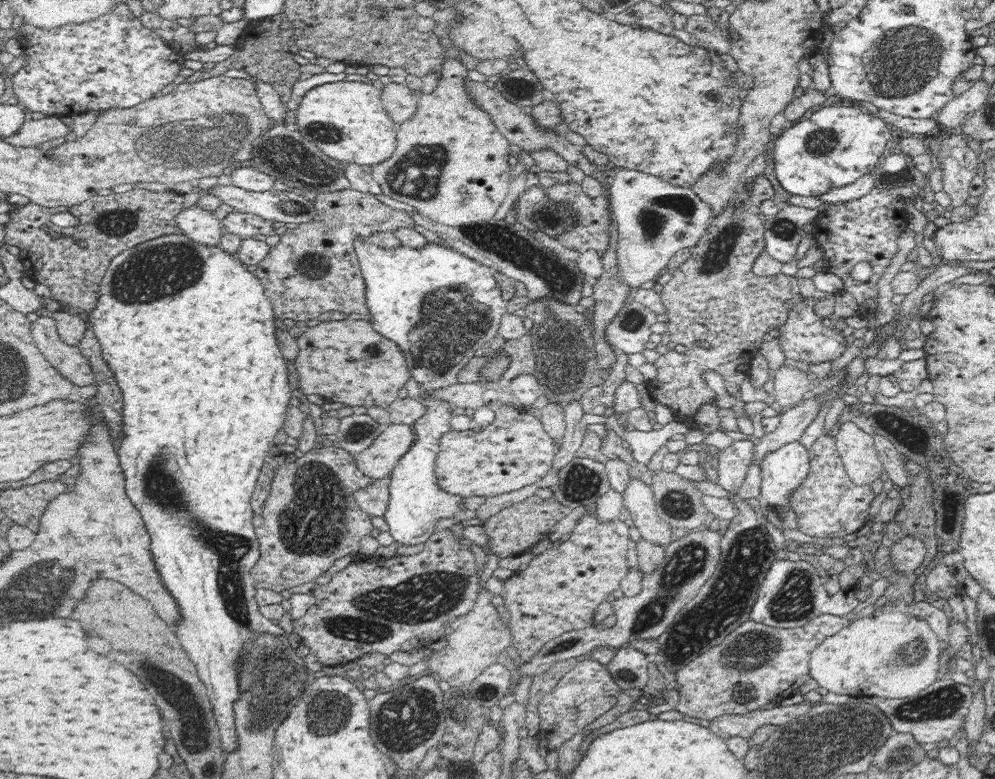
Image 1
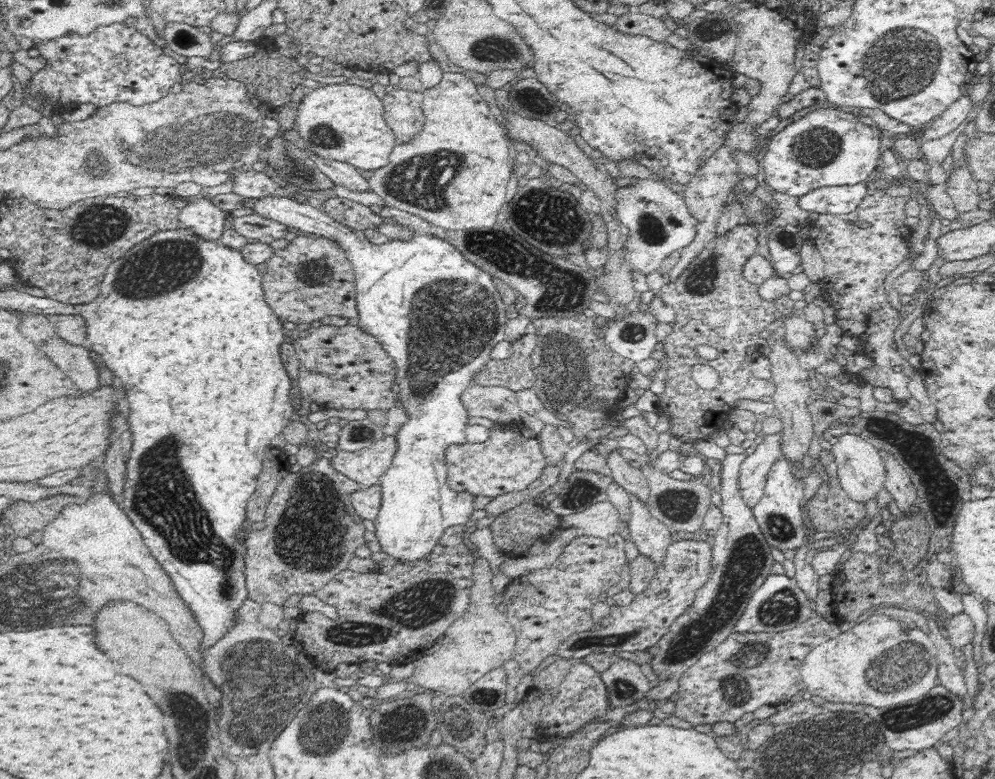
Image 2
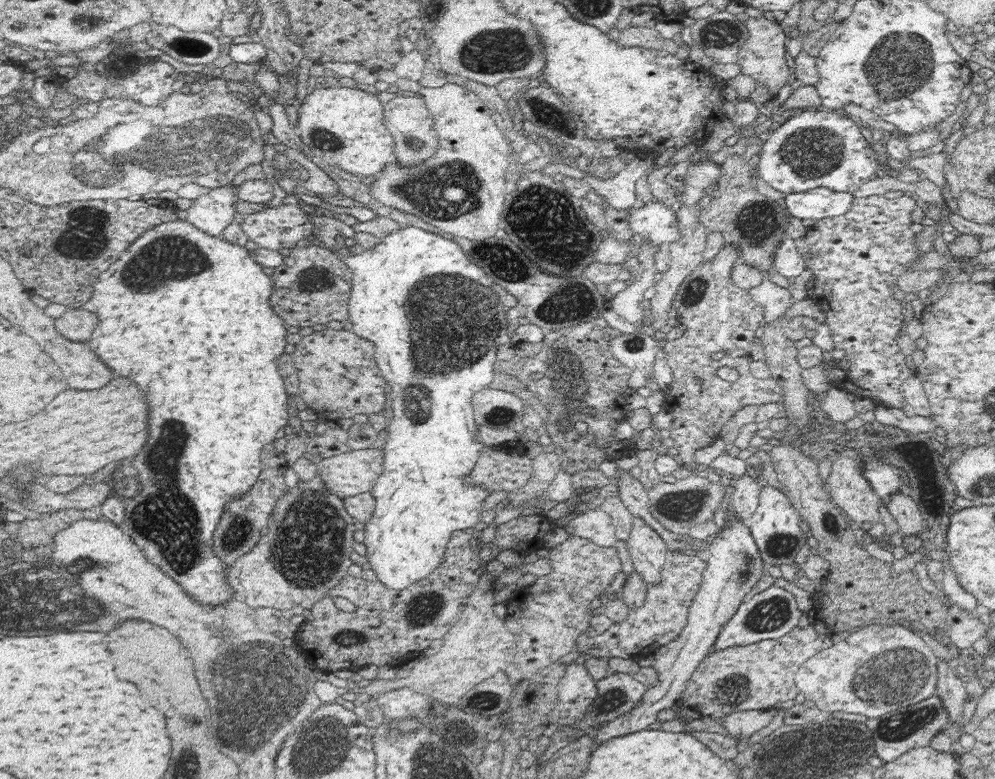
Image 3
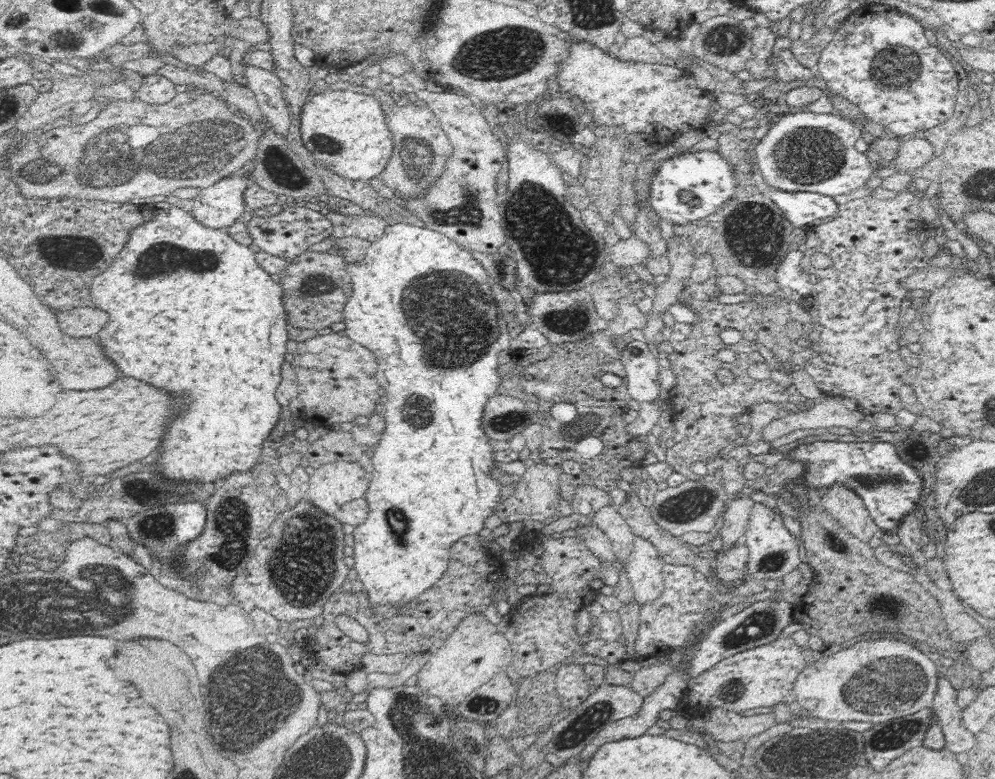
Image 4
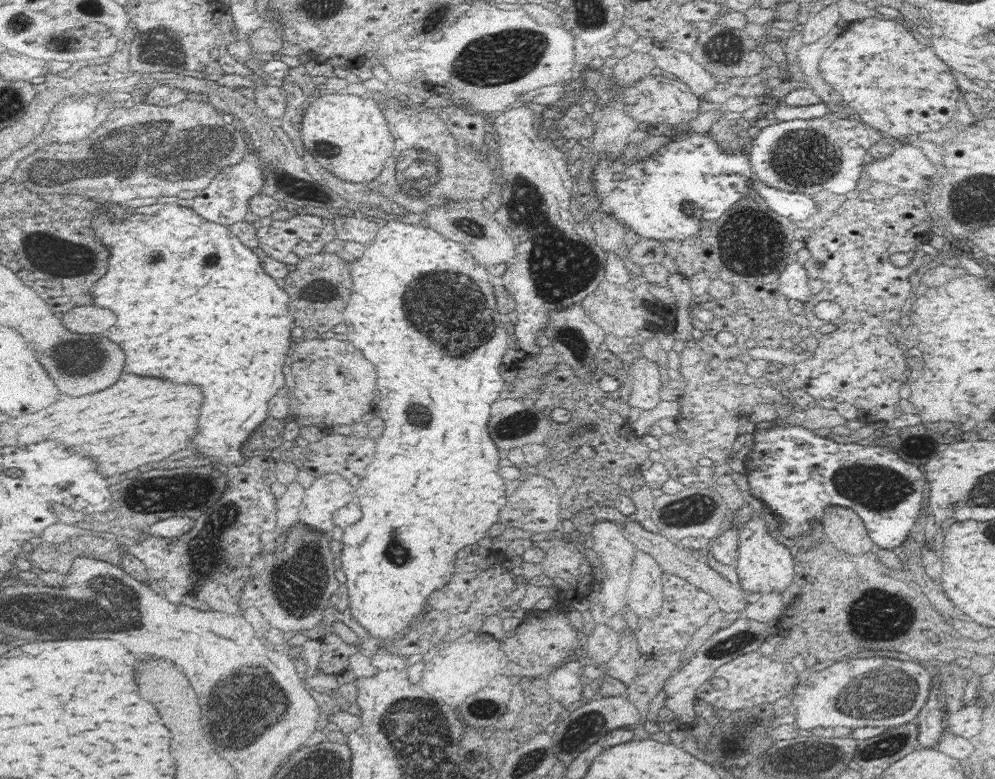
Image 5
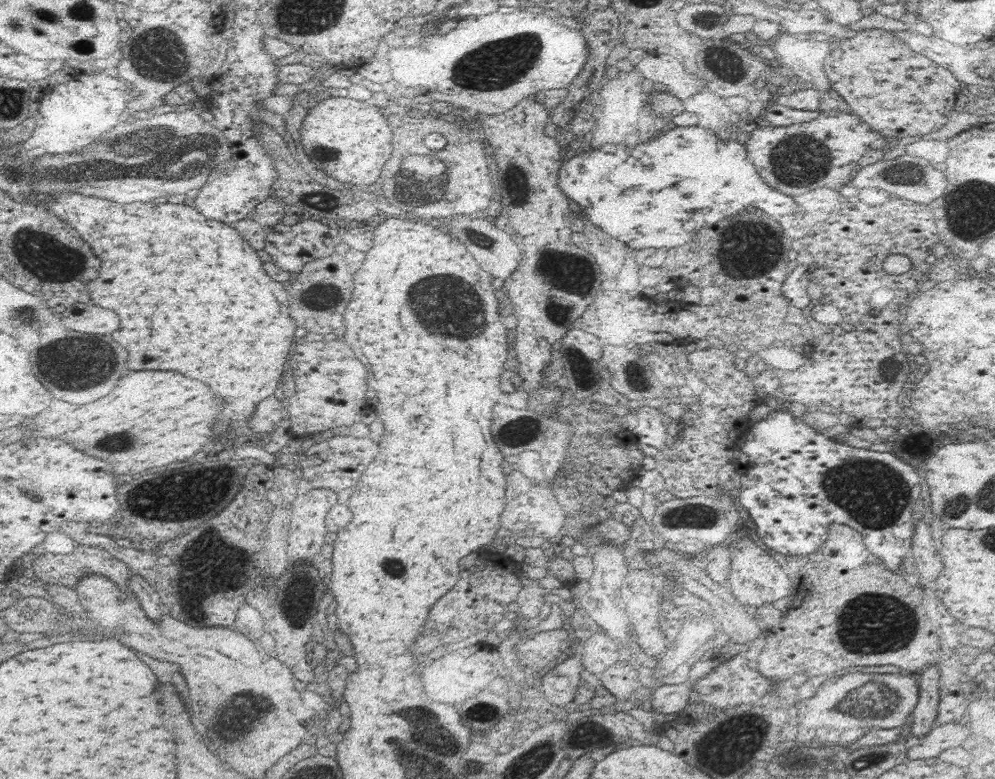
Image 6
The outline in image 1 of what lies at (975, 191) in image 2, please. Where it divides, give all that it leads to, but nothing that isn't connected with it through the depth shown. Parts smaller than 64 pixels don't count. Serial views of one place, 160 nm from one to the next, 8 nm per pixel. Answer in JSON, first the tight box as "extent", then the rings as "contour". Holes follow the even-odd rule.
{"extent":[937,134,978,207],"contour":[[[964,134],[950,135],[941,142],[937,156],[938,171],[943,173],[943,191],[951,196],[951,207],[962,206],[970,198],[978,155],[966,143]]]}

